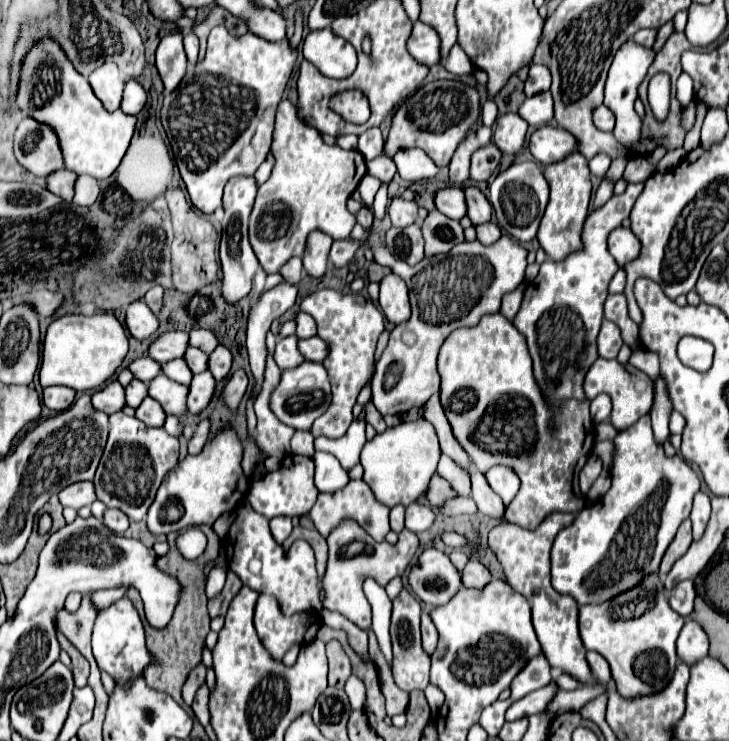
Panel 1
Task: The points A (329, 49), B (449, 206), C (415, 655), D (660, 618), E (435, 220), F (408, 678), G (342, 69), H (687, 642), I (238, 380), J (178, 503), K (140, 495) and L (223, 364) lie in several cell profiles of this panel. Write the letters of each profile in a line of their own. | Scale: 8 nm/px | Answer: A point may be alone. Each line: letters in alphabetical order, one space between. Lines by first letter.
A G
B
C F
D
E
H
I
J
K
L

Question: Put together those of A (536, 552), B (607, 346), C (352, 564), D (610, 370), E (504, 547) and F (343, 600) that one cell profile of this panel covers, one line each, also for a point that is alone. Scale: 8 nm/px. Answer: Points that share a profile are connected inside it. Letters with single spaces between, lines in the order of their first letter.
A E
B
C F
D

